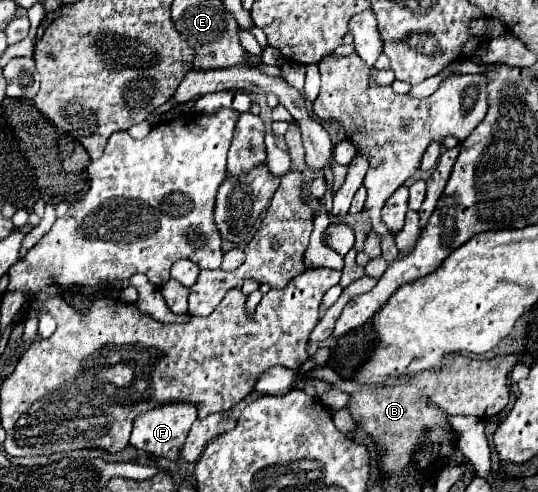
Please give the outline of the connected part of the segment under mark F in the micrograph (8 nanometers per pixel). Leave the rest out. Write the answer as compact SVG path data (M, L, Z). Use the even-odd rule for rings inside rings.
M192 404L160 406L134 420L130 444L148 454L176 460L194 420L196 408Z

